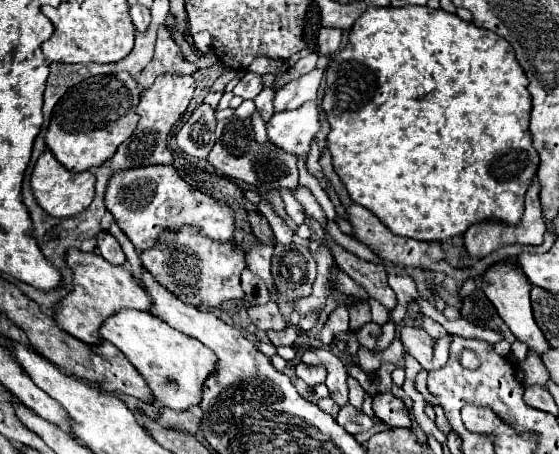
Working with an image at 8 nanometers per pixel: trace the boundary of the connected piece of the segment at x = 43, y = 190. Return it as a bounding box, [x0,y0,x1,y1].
[30,149,96,217]

